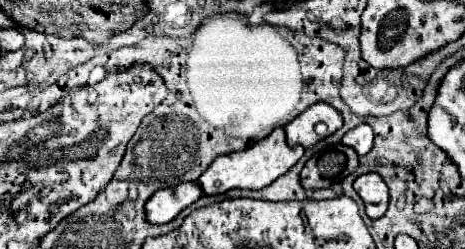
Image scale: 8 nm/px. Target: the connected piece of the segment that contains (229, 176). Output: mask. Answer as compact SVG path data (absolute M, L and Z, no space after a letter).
M275 128L267 138L259 140L257 144L249 146L247 150L225 154L213 160L213 164L203 172L199 178L199 184L205 194L223 194L231 188L265 188L271 182L275 182L279 176L283 176L291 166L297 164L297 160L303 156L303 146L289 146L287 136L283 128Z

